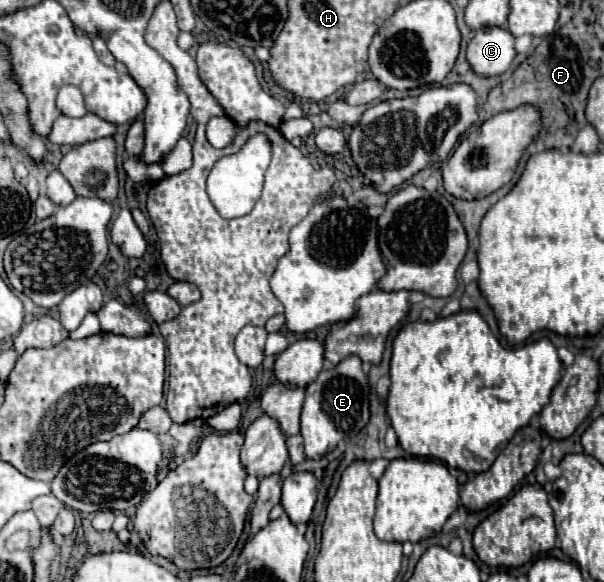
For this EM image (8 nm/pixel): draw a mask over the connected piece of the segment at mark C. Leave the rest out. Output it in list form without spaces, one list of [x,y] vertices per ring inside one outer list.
[[[505,28],[477,30],[467,44],[467,62],[477,76],[499,76],[515,58],[513,36]]]

